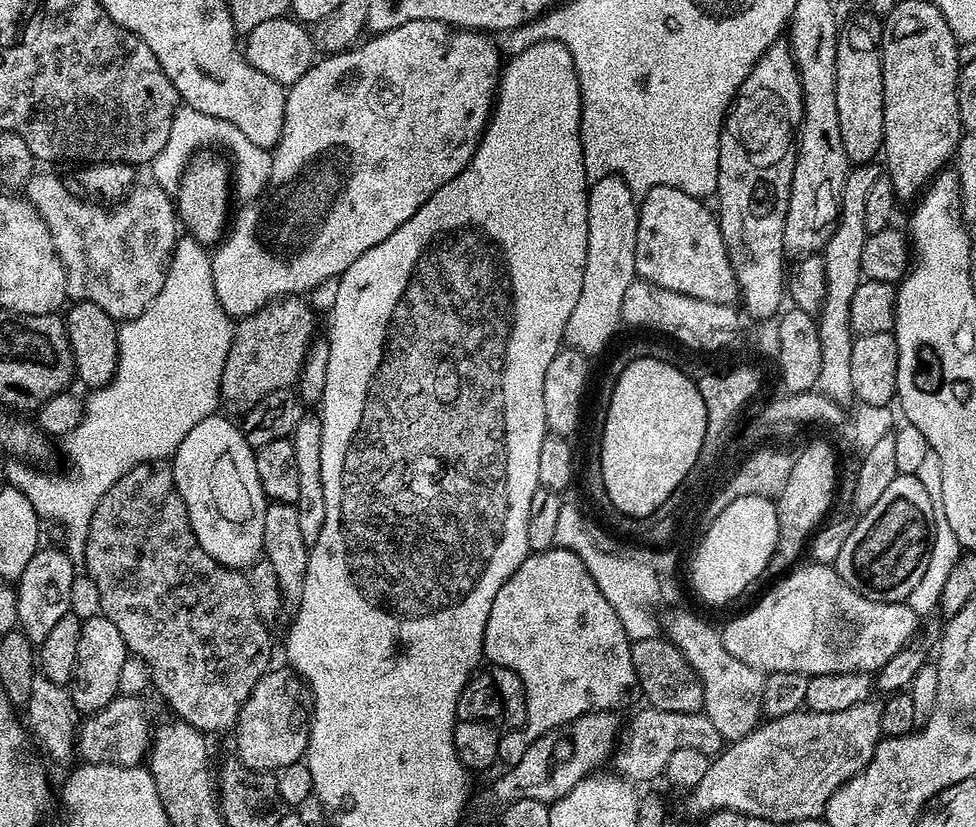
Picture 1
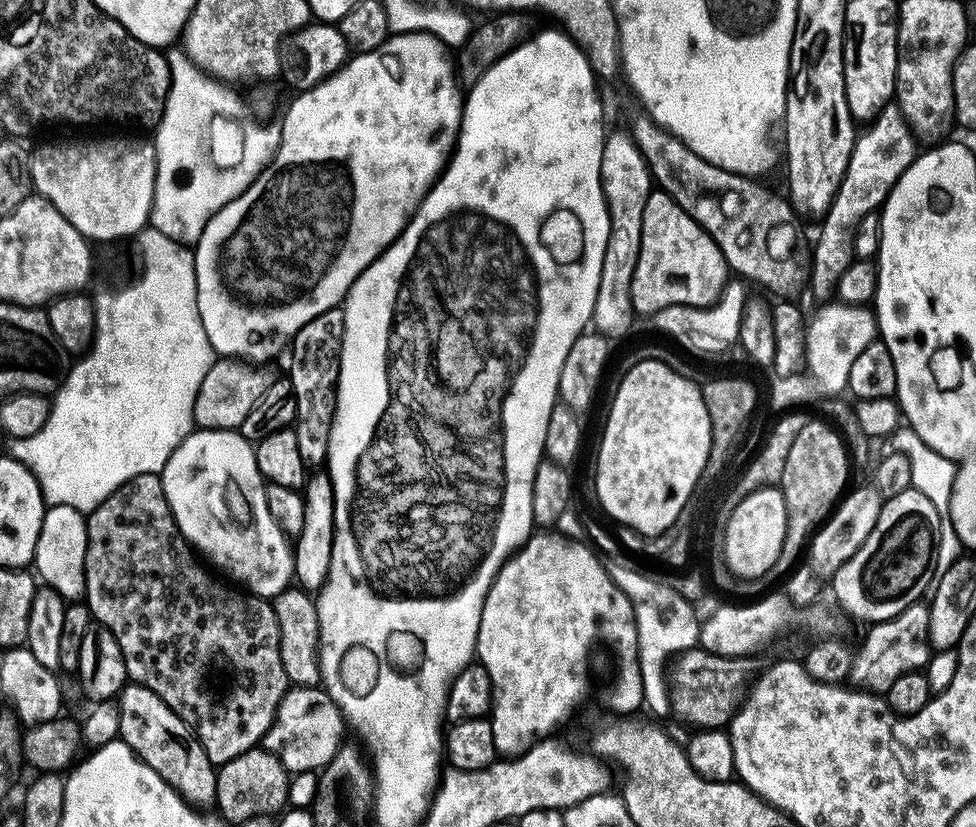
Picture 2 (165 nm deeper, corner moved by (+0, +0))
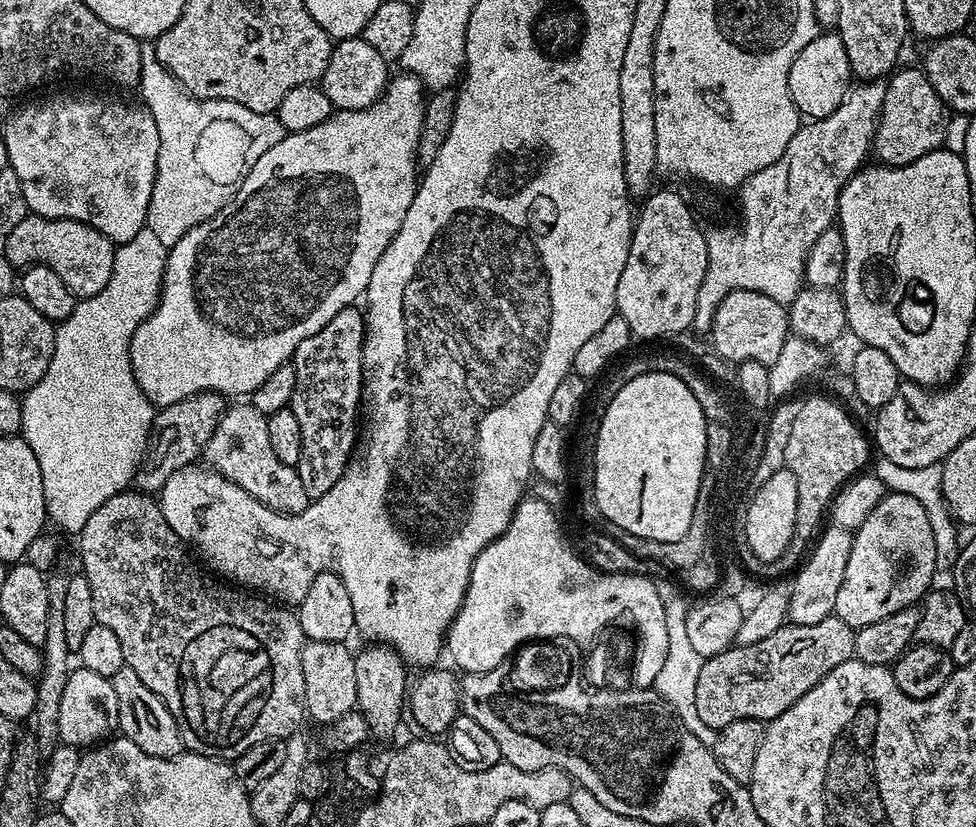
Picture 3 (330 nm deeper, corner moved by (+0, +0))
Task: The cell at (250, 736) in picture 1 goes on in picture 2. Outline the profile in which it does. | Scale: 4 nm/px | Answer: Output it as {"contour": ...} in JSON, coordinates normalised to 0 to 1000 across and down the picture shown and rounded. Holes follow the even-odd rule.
{"contour":[[[299,830],[281,857],[279,875],[270,889],[268,903],[289,921],[296,936],[324,933],[344,917],[348,896],[350,867],[346,854],[328,830]]]}

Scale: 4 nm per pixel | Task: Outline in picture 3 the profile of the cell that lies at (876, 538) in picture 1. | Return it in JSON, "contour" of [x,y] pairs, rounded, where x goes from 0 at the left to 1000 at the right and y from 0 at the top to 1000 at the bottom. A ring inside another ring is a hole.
{"contour":[[[910,595],[904,607],[891,617],[891,626],[887,626],[887,631],[876,640],[871,680],[867,680],[867,694],[863,698],[863,710],[859,713],[855,744],[875,761],[891,757],[892,753],[916,744],[918,739],[935,734],[956,710],[955,695],[960,695],[960,692],[957,641],[953,641],[953,626],[949,626],[945,607],[941,607],[941,602],[932,602],[932,597]]]}

